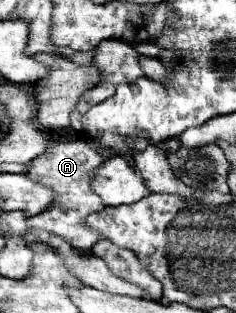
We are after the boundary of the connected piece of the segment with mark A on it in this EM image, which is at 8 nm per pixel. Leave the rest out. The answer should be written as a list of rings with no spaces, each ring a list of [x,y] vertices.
[[[50,142],[50,146],[46,146],[46,152],[32,160],[24,174],[30,174],[30,178],[38,178],[38,182],[46,182],[46,186],[50,186],[54,194],[58,194],[58,198],[54,198],[54,206],[50,206],[50,210],[26,218],[26,224],[30,228],[42,228],[46,232],[52,232],[72,246],[90,250],[100,238],[84,224],[84,218],[104,208],[100,198],[90,190],[90,172],[94,172],[104,160],[106,156],[100,154],[90,142]]]

